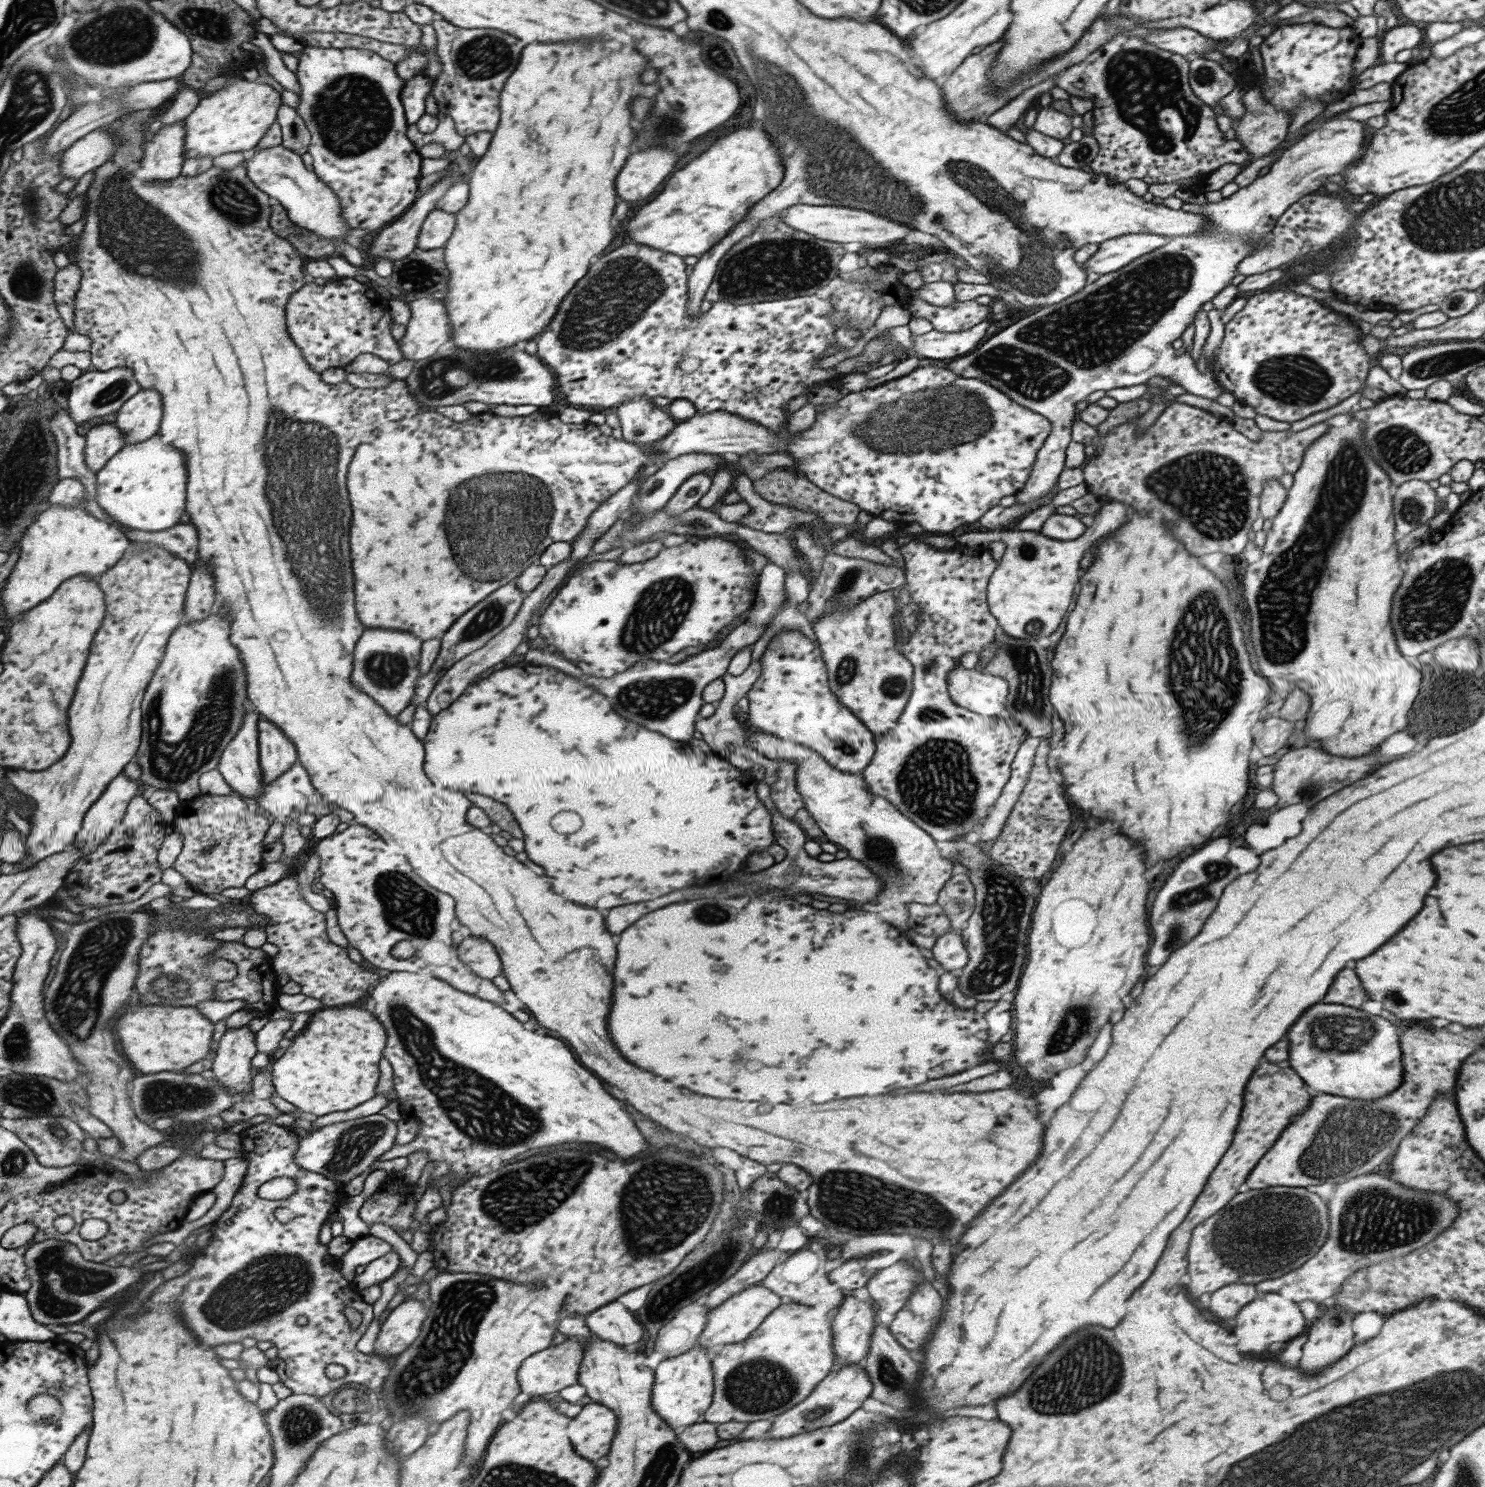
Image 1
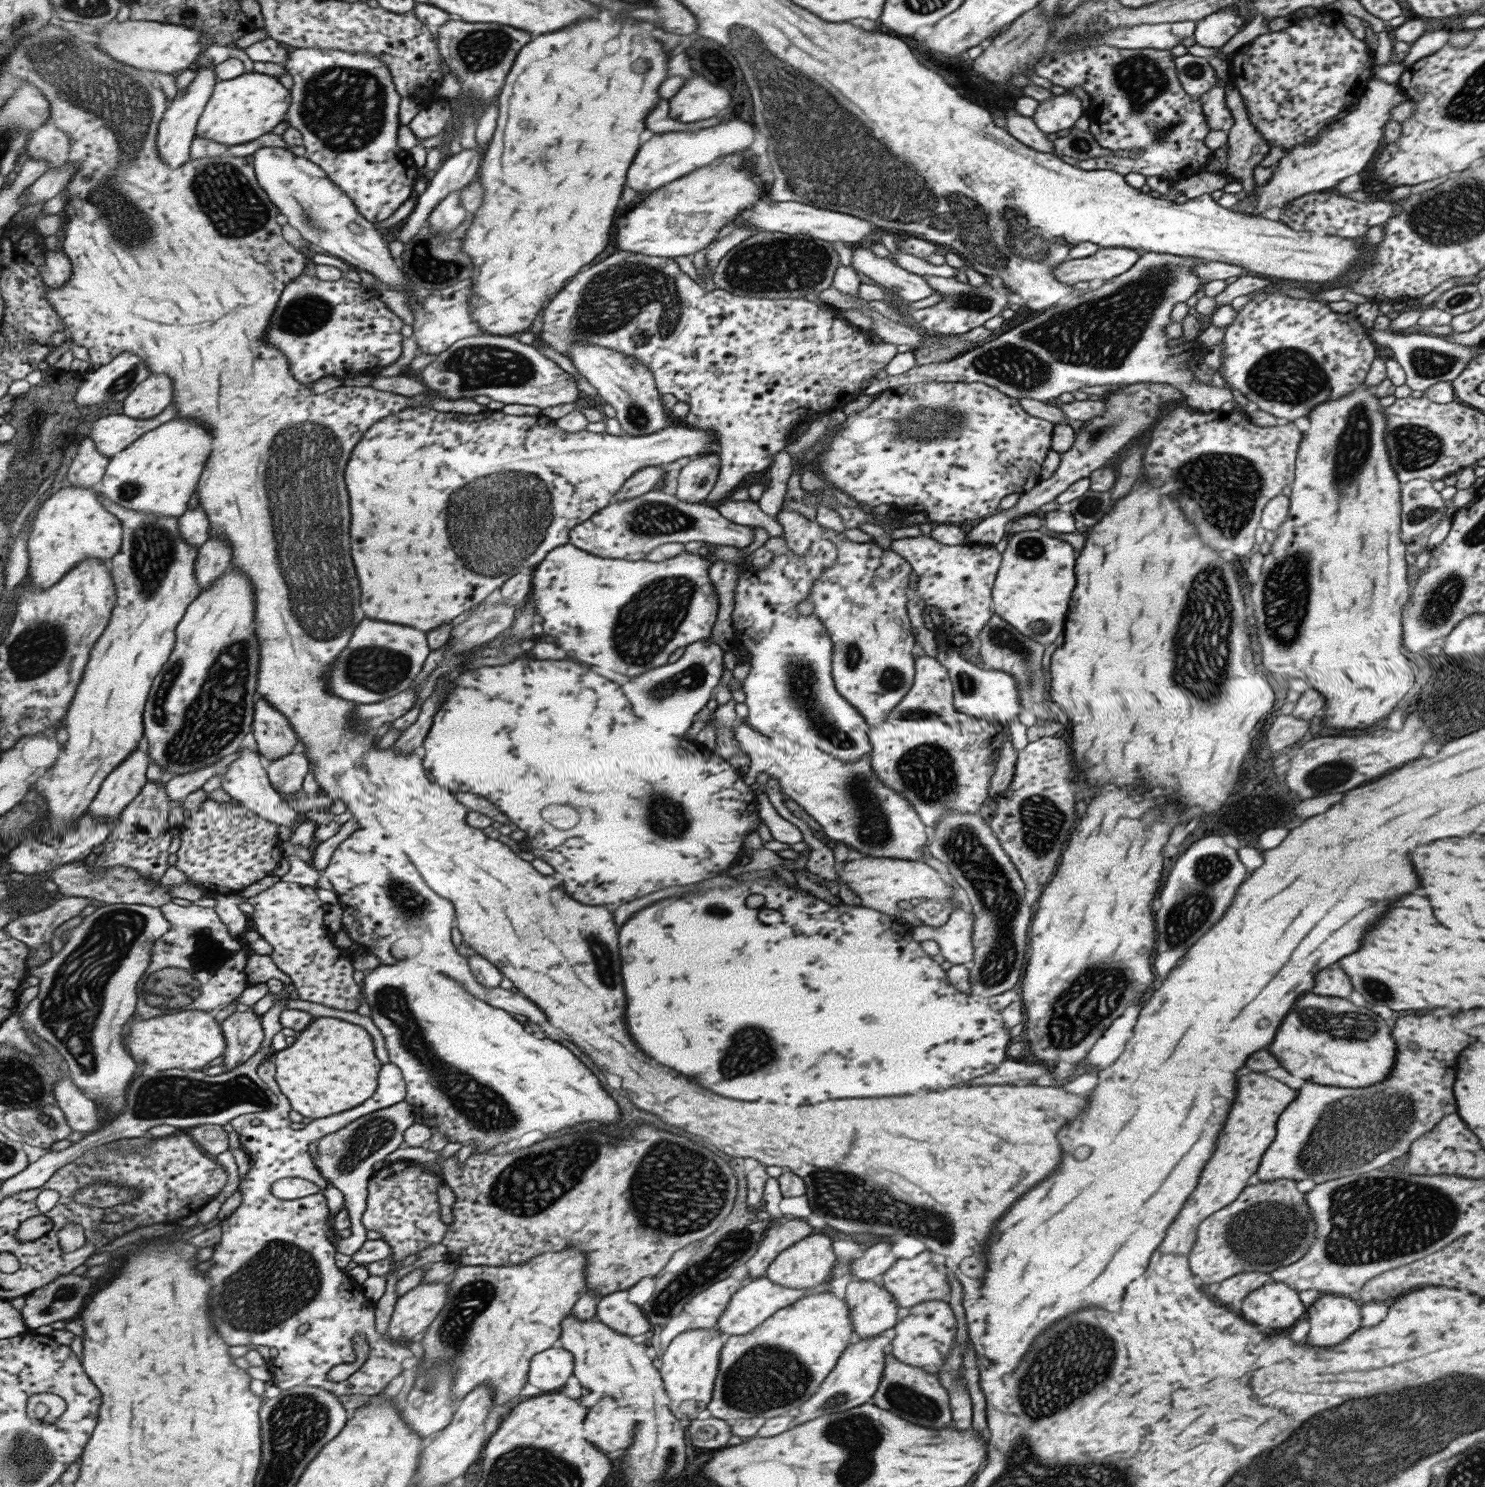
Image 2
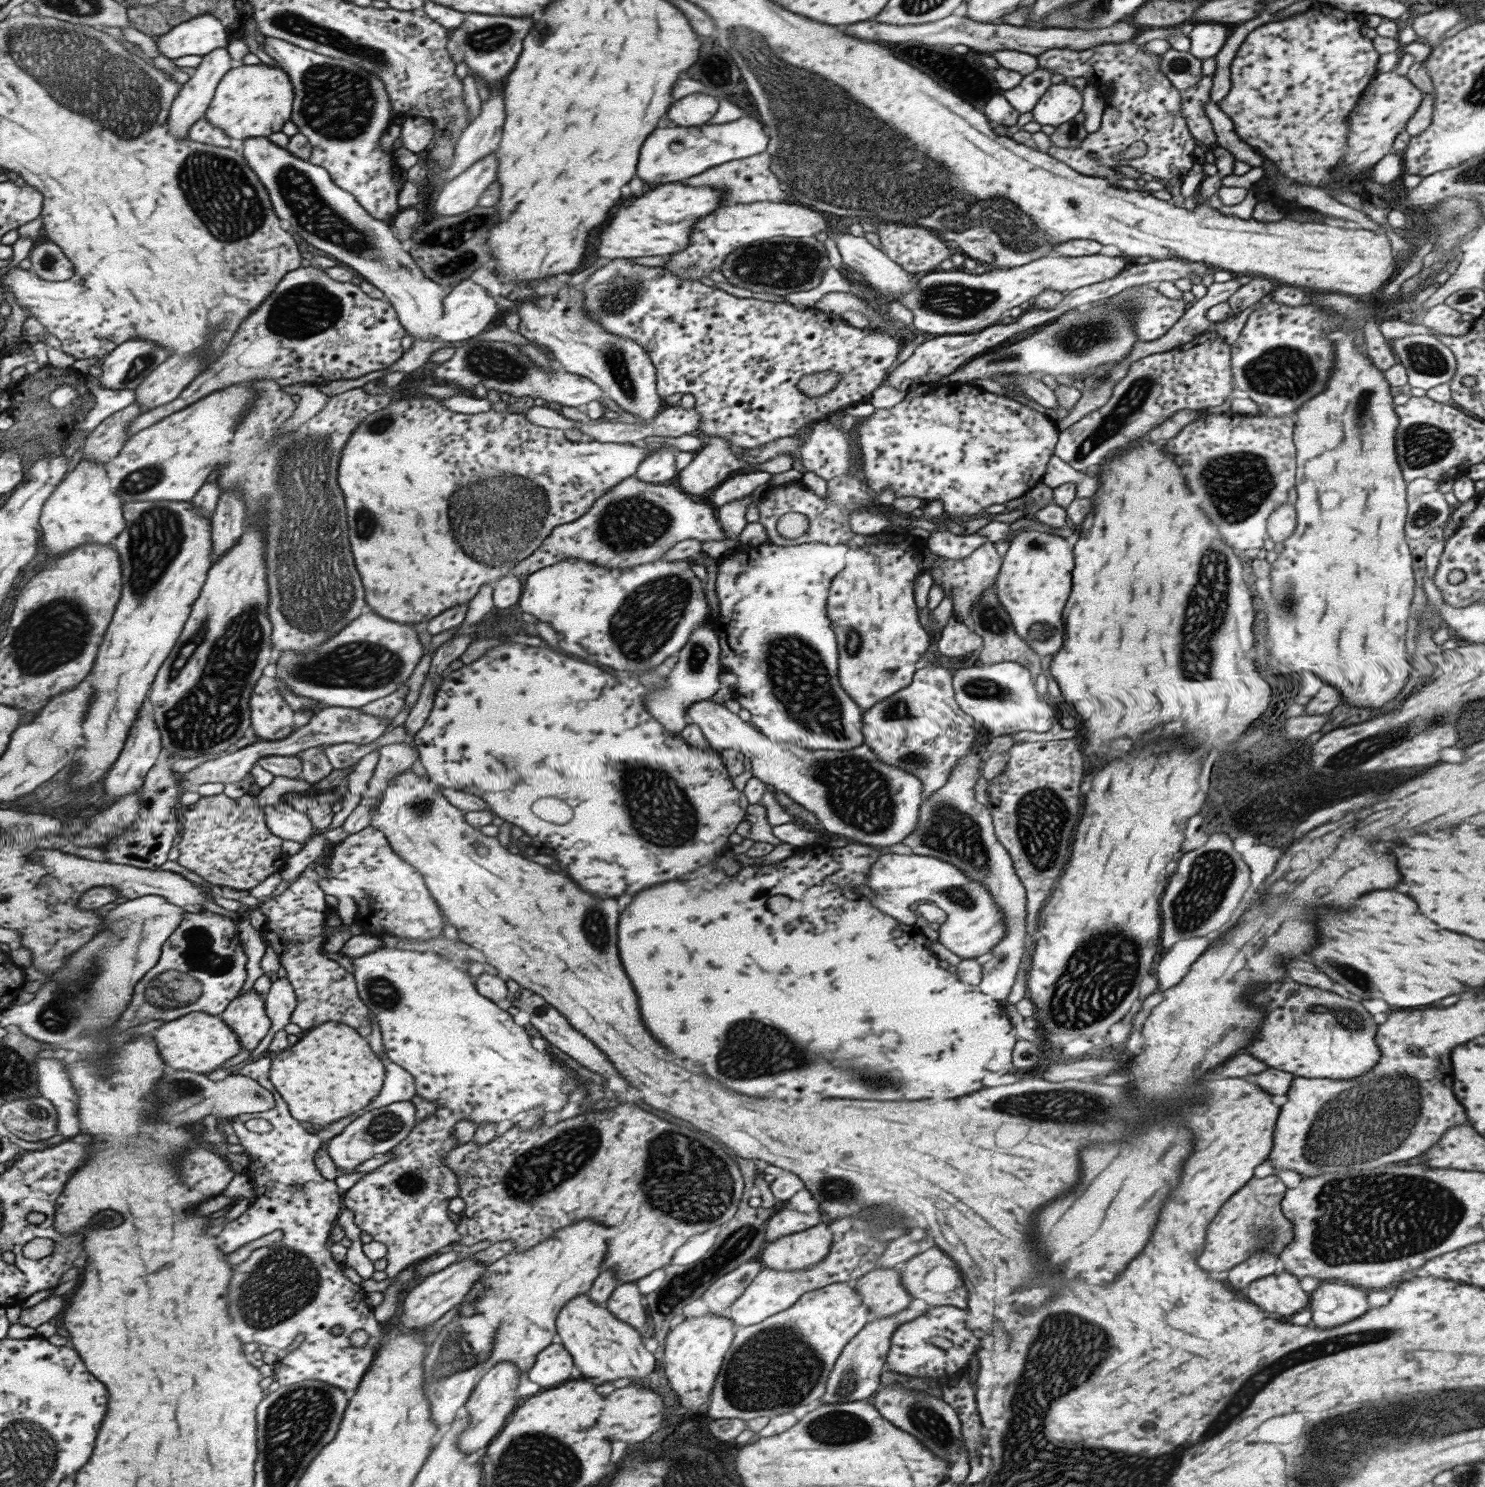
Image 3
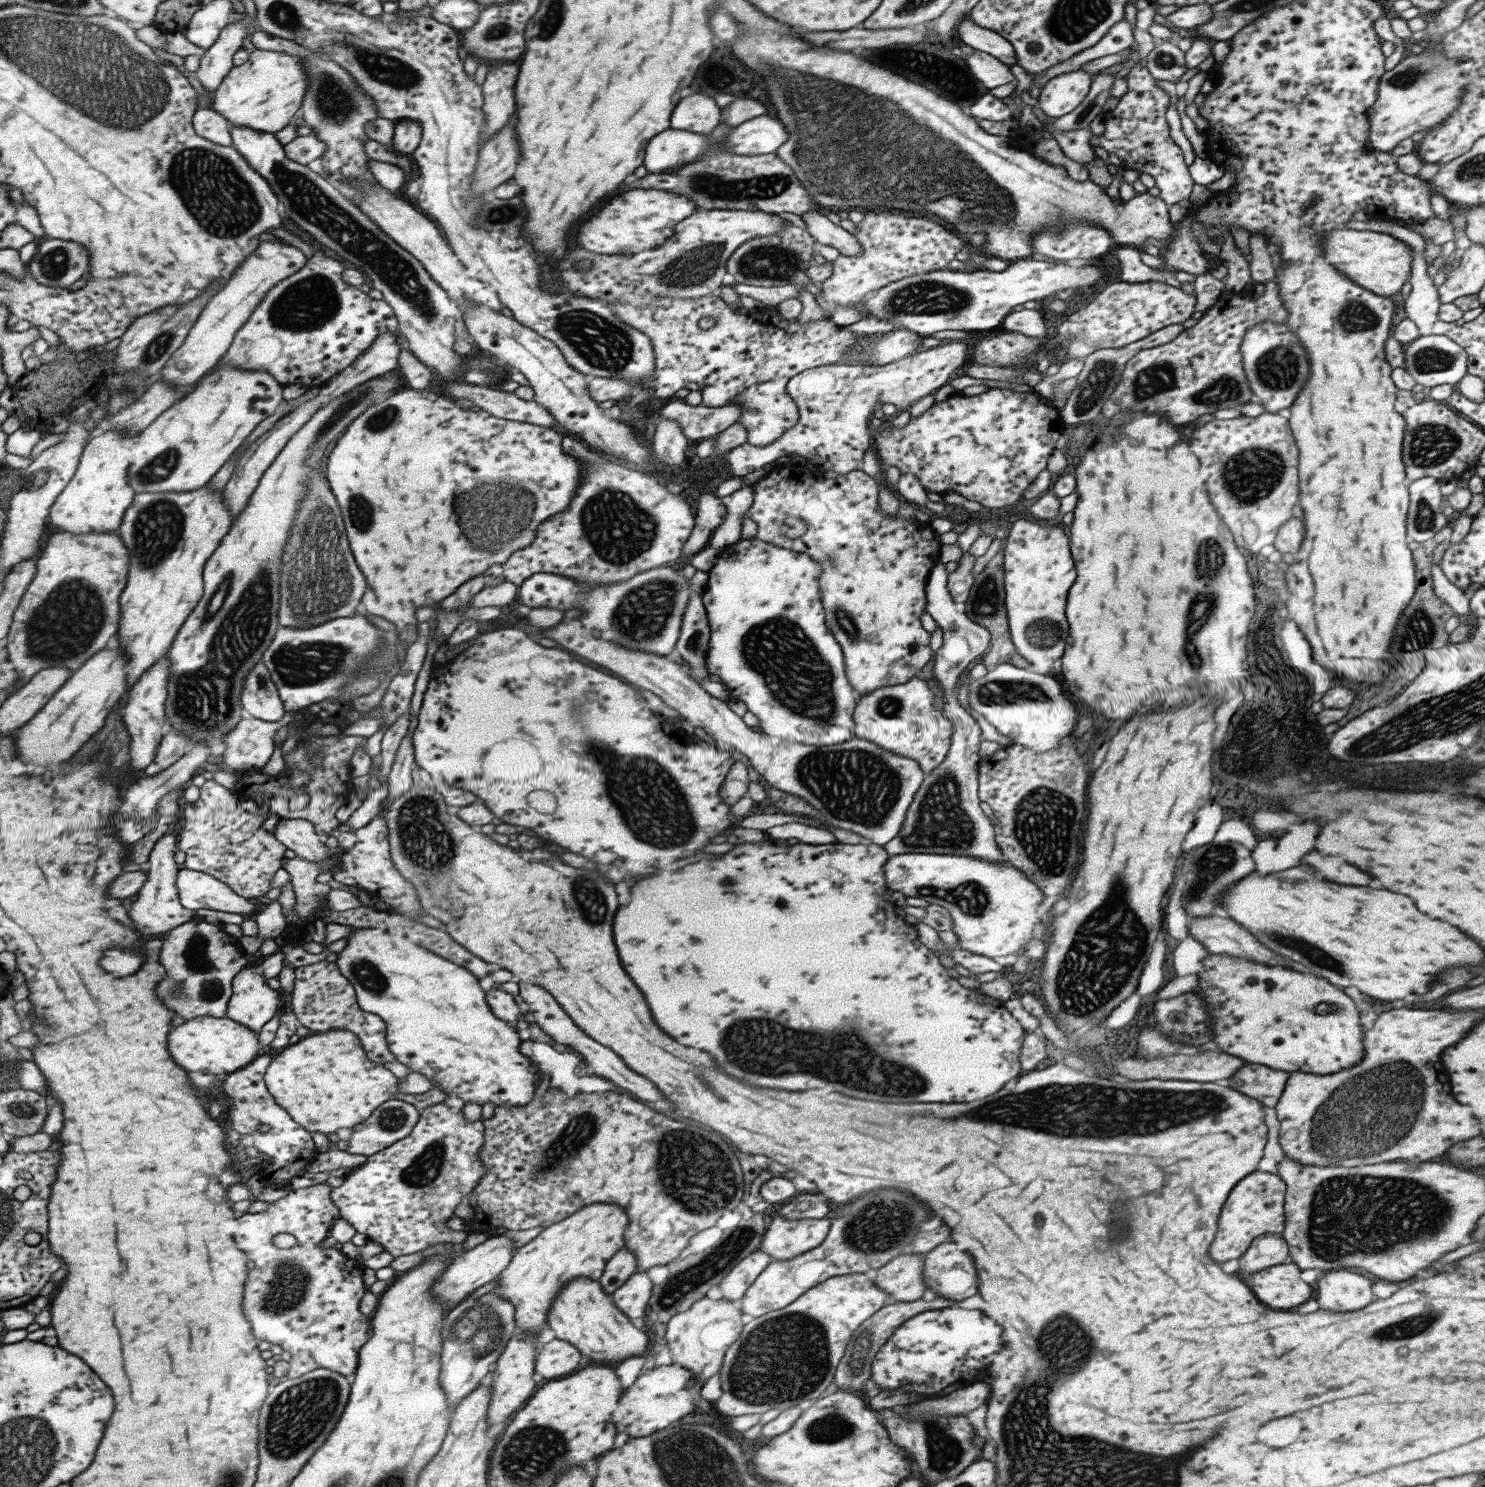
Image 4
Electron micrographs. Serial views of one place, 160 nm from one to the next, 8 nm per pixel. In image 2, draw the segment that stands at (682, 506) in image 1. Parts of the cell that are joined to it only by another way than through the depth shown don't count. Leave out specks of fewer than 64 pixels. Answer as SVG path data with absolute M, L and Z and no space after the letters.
M712 452L690 458L690 461L679 470L675 484L675 498L688 503L706 500L719 469L719 457Z

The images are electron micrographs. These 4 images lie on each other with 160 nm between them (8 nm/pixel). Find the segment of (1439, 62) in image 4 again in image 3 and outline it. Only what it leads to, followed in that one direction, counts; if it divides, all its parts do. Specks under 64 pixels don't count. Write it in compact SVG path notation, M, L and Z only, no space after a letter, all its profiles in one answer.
M1393 70L1376 76L1364 88L1353 111L1347 115L1348 147L1342 160L1331 171L1331 176L1351 176L1365 172L1387 153L1392 152L1392 142L1404 131L1405 124L1417 110L1426 88L1418 87Z

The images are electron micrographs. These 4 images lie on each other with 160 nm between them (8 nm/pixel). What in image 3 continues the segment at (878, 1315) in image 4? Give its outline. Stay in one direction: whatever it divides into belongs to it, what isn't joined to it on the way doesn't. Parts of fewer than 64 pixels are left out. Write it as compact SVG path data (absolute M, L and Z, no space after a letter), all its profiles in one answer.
M923 1302L908 1306L894 1315L880 1319L871 1318L861 1330L842 1348L842 1352L834 1362L833 1368L828 1374L825 1388L817 1404L841 1404L851 1401L865 1400L879 1386L879 1372L886 1359L889 1348L890 1334L903 1323L913 1320L916 1316L923 1314L929 1308Z

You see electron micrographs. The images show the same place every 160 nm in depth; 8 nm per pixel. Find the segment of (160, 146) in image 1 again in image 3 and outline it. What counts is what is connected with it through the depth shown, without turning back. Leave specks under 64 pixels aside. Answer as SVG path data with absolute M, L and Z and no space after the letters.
M219 48L218 51L211 52L202 58L202 63L196 68L196 72L179 91L174 106L171 108L170 133L175 139L186 139L190 133L191 127L200 119L206 116L212 101L215 99L216 90L223 79L232 69L233 58L227 48Z

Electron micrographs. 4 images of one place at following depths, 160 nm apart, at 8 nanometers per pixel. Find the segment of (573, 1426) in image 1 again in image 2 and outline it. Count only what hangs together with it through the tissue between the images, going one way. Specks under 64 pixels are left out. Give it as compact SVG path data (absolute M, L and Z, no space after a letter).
M604 1396L593 1406L593 1410L589 1408L583 1420L583 1430L595 1448L608 1453L623 1450L631 1444L636 1422L628 1407L619 1406L614 1398Z

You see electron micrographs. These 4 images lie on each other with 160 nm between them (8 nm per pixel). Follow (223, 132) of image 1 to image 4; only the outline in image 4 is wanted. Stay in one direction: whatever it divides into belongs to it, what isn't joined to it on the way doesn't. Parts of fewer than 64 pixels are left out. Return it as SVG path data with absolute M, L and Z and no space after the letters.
M255 49L249 62L233 68L213 93L210 107L224 114L233 125L275 133L289 126L299 115L308 88L310 78L301 56Z

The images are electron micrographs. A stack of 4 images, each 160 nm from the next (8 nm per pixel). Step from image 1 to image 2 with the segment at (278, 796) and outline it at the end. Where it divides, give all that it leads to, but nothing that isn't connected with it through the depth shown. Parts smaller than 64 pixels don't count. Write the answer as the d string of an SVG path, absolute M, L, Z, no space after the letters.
M293 752L277 760L266 762L270 781L279 794L289 795L304 791L304 780L311 770L308 754Z

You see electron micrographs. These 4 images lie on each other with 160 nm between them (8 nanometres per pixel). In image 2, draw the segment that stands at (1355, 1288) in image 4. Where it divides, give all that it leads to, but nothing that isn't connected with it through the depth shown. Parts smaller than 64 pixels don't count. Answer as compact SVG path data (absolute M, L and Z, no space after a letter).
M1326 1294L1306 1308L1309 1323L1307 1344L1333 1346L1355 1332L1361 1321L1360 1305L1350 1296Z

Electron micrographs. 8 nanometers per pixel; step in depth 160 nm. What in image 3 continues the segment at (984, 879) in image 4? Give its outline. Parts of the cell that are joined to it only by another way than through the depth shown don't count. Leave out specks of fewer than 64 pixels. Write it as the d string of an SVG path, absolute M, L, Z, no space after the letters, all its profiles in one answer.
M883 854L875 859L875 864L870 866L871 874L867 878L867 886L875 892L875 898L870 900L870 903L875 905L881 912L897 920L905 925L915 925L917 916L909 910L909 905L912 902L927 902L938 906L946 914L946 919L943 924L937 929L938 942L943 944L947 950L956 954L961 959L977 958L981 954L987 954L990 950L1002 939L1006 931L1004 923L1004 914L996 905L994 898L990 892L979 882L970 879L960 868L949 864L944 860L935 860L929 856L897 856L897 854Z

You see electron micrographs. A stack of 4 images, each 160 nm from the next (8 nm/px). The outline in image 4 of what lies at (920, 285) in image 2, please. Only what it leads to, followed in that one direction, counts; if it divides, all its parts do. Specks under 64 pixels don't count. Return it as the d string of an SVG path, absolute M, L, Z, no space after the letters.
M807 211L801 213L799 218L803 220L807 234L812 236L819 246L828 244L848 257L860 253L860 246L855 237L839 225L831 223L825 215L817 211Z

